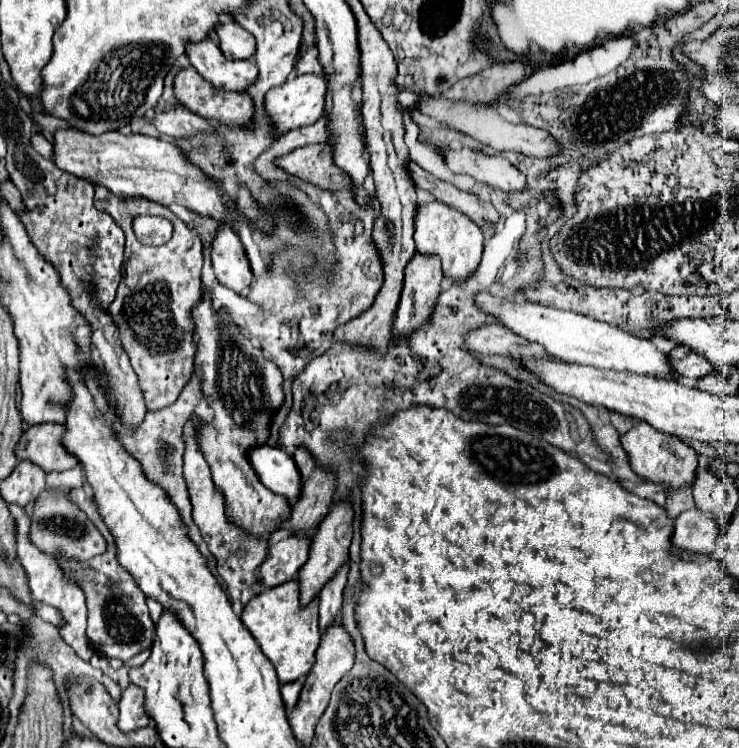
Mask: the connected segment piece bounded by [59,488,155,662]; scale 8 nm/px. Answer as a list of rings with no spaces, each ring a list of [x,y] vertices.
[[[73,488],[71,490],[71,500],[87,514],[87,518],[99,528],[99,532],[107,540],[107,552],[101,556],[95,556],[91,562],[85,564],[73,564],[73,562],[59,562],[71,576],[77,578],[81,584],[85,596],[87,596],[87,638],[91,640],[91,646],[107,658],[119,658],[119,660],[129,660],[137,656],[139,652],[147,650],[153,642],[155,636],[155,624],[149,616],[147,604],[145,604],[145,594],[141,594],[141,588],[137,582],[133,582],[133,576],[119,566],[117,562],[117,546],[113,546],[113,534],[101,522],[101,516],[97,514],[97,504],[87,498],[83,488]]]

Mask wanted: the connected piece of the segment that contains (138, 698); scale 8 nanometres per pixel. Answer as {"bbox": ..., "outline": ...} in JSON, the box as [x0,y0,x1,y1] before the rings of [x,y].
{"bbox":[117,684,151,732],"outline":[[[131,684],[121,694],[117,726],[123,732],[133,732],[133,730],[149,726],[149,722],[151,722],[151,718],[149,718],[147,710],[145,710],[145,692],[139,686]]]}

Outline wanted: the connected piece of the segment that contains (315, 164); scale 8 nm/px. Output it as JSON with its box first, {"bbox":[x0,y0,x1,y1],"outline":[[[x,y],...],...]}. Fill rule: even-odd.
{"bbox":[277,142,349,190],"outline":[[[329,142],[311,144],[289,152],[287,156],[279,158],[277,164],[283,166],[287,172],[297,174],[301,180],[317,184],[325,190],[343,190],[349,188],[349,178],[333,166],[333,146]]]}

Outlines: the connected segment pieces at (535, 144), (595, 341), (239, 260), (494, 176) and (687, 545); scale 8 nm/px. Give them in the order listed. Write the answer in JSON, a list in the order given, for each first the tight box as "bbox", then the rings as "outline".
[{"bbox":[419,98,561,158],"outline":[[[425,98],[419,104],[419,112],[423,112],[425,116],[435,118],[441,124],[447,124],[451,128],[457,128],[461,132],[465,132],[467,136],[489,144],[497,150],[515,150],[533,158],[551,158],[553,154],[561,154],[561,146],[557,140],[553,140],[553,136],[547,130],[529,126],[529,124],[511,124],[505,118],[501,118],[493,108],[483,108],[483,106],[475,106],[471,102],[449,102],[449,100],[435,100],[435,98]]]},{"bbox":[475,292,673,380],"outline":[[[487,292],[477,294],[475,302],[485,312],[497,316],[503,322],[503,326],[511,328],[515,334],[521,334],[523,338],[531,342],[539,342],[541,346],[545,346],[549,354],[565,362],[585,364],[585,366],[601,368],[601,370],[621,370],[621,372],[631,372],[631,374],[641,374],[641,376],[651,376],[651,378],[661,378],[661,380],[673,378],[673,370],[669,370],[667,354],[659,352],[651,340],[623,332],[617,326],[587,318],[577,312],[555,310],[555,308],[547,308],[541,304],[533,304],[533,302],[513,302],[511,304]]]},{"bbox":[211,226,253,294],"outline":[[[229,226],[219,228],[219,232],[213,240],[211,260],[213,260],[213,270],[217,276],[217,282],[221,286],[227,286],[237,294],[241,294],[245,288],[251,286],[253,274],[249,268],[249,260],[245,256],[245,248],[233,228],[229,228]]]},{"bbox":[445,148,527,194],"outline":[[[469,148],[447,150],[445,162],[455,174],[469,174],[477,182],[485,182],[507,194],[527,190],[525,174],[501,156],[485,156]]]},{"bbox":[673,507,719,554],"outline":[[[694,507],[675,518],[673,544],[691,552],[697,550],[701,554],[710,554],[715,548],[719,533],[719,527],[712,515],[702,513]]]}]

